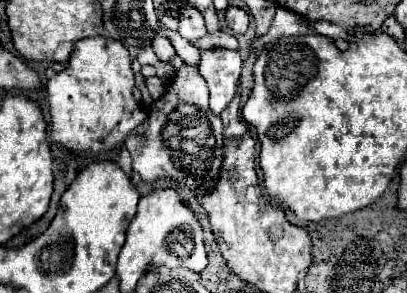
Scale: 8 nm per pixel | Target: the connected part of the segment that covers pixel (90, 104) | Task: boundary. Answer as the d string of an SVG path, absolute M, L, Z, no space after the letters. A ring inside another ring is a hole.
M86 37L76 43L64 71L48 81L52 141L74 153L96 155L120 147L124 139L146 121L146 113L132 97L134 75L128 49L110 37Z

